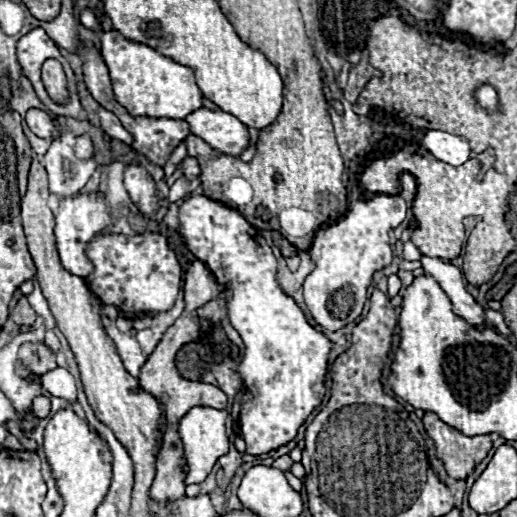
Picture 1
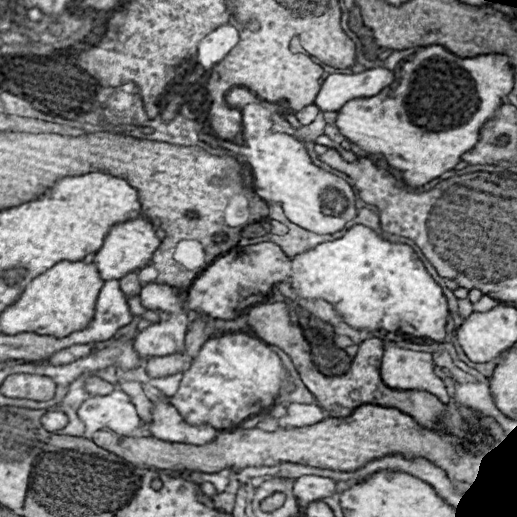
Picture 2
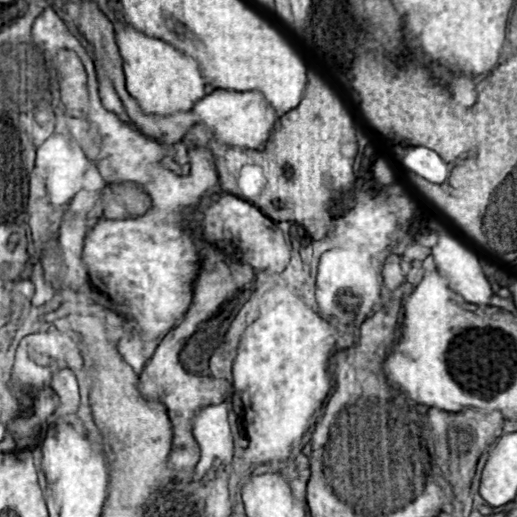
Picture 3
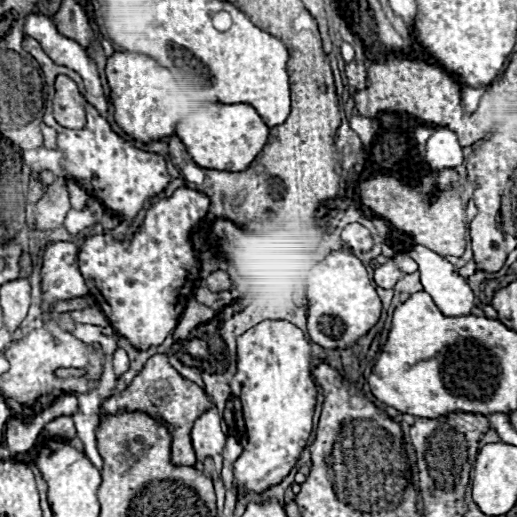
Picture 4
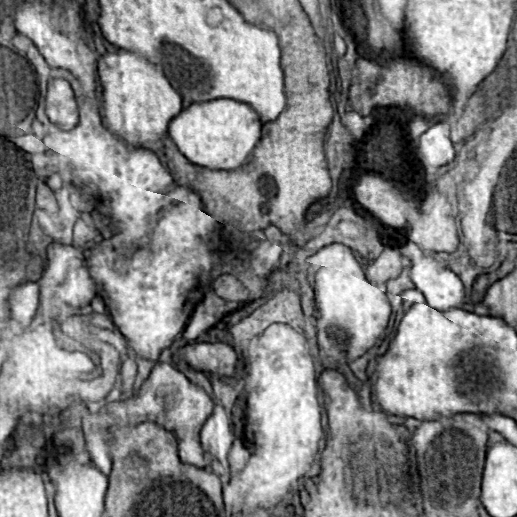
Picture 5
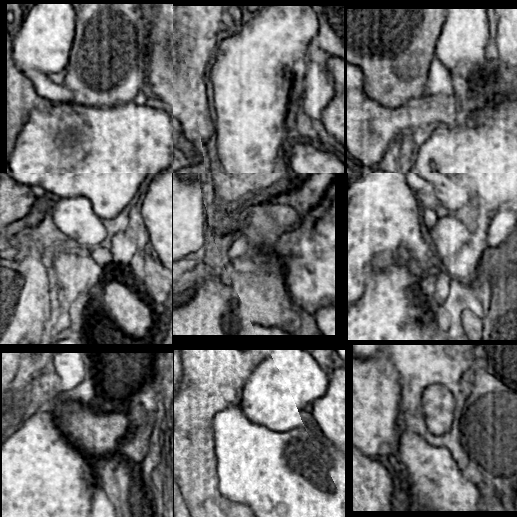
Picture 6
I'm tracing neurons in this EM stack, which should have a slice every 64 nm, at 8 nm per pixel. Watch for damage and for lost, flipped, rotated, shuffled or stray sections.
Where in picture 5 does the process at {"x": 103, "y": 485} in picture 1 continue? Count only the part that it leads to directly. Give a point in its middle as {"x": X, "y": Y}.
{"x": 80, "y": 490}

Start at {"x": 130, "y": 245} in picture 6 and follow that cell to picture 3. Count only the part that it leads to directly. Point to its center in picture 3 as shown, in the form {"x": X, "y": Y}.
{"x": 394, "y": 278}

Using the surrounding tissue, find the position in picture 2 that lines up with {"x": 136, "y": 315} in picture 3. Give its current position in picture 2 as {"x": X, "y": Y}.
{"x": 273, "y": 401}

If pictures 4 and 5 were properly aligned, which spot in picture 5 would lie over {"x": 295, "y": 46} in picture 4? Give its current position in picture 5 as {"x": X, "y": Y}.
{"x": 287, "y": 42}

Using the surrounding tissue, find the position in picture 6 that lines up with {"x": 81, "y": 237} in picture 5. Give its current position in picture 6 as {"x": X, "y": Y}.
{"x": 441, "y": 286}

